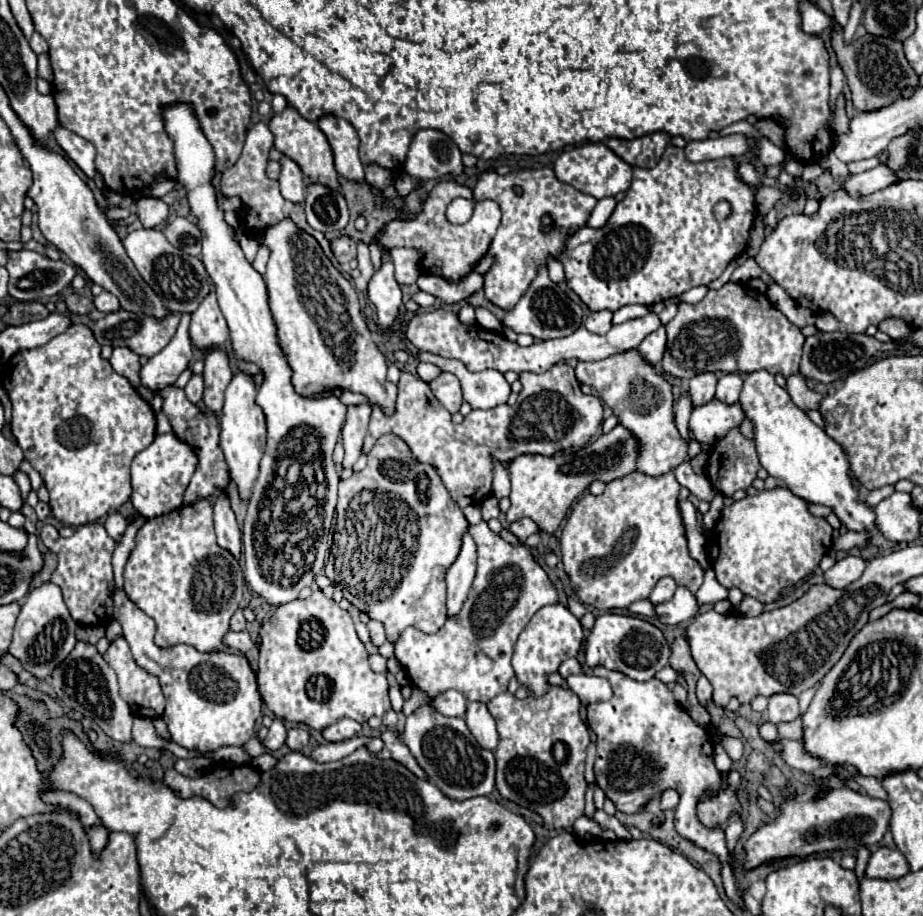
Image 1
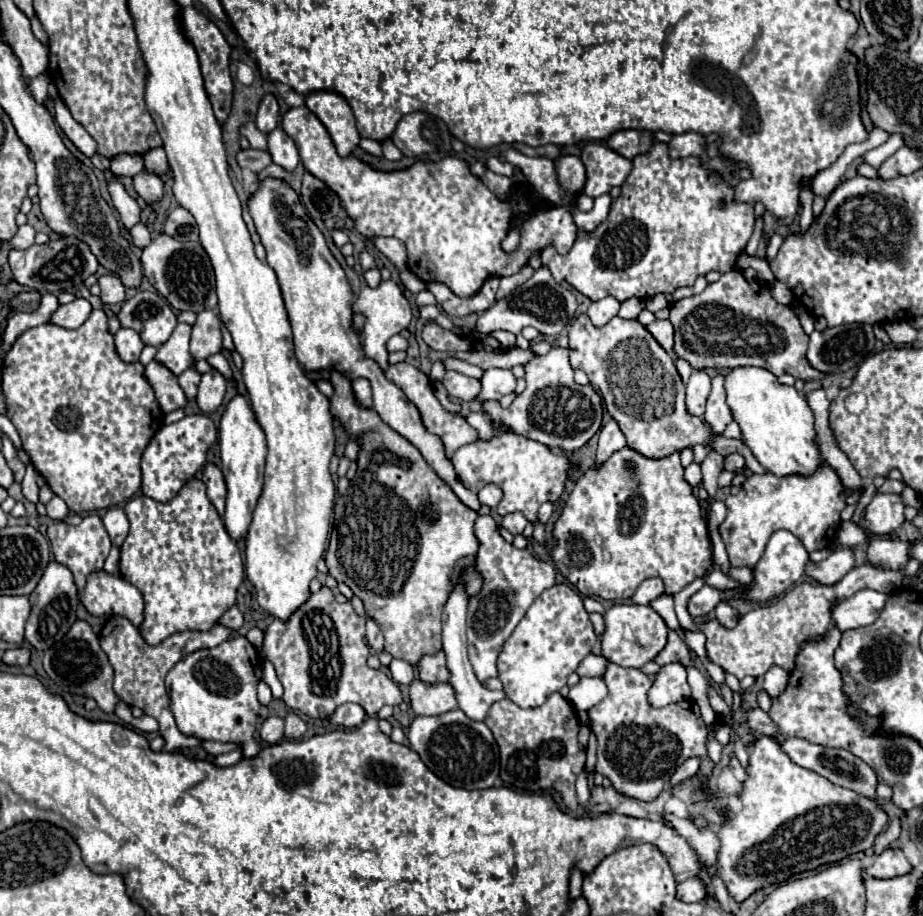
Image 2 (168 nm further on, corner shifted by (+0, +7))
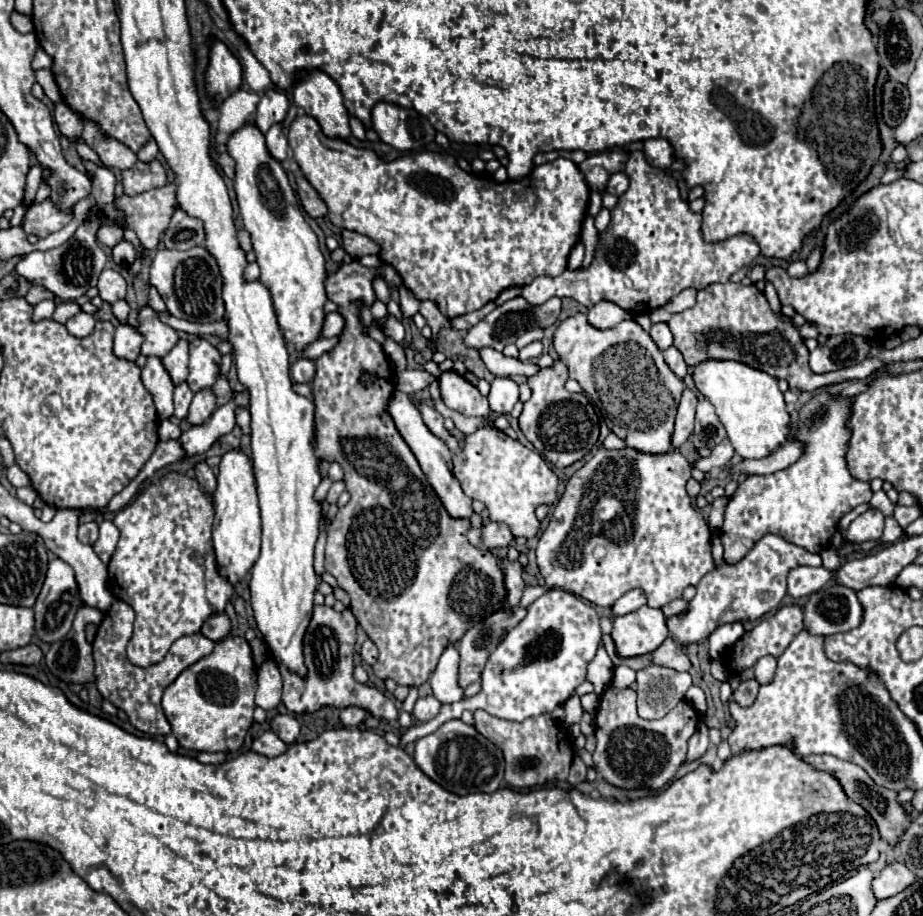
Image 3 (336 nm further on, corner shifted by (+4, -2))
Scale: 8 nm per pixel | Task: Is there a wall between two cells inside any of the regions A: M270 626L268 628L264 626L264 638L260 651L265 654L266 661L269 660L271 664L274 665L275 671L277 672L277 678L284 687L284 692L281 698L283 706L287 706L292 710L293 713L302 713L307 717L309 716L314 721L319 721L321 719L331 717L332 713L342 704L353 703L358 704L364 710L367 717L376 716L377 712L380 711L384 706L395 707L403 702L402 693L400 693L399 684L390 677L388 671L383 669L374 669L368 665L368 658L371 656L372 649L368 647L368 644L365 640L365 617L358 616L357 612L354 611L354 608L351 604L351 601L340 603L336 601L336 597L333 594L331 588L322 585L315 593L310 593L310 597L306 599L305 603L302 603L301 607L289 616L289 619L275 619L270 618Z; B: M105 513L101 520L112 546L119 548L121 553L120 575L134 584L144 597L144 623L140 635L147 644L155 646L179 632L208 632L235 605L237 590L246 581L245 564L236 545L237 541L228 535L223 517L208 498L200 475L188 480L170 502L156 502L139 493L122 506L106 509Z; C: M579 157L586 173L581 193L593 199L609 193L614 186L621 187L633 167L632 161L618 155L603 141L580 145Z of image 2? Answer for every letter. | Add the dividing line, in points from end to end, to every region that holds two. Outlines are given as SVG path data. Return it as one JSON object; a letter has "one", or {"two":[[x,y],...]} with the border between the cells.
{"A":"one","B":{"two":[[122,506],[128,522],[128,533],[119,548]]},"C":"one"}

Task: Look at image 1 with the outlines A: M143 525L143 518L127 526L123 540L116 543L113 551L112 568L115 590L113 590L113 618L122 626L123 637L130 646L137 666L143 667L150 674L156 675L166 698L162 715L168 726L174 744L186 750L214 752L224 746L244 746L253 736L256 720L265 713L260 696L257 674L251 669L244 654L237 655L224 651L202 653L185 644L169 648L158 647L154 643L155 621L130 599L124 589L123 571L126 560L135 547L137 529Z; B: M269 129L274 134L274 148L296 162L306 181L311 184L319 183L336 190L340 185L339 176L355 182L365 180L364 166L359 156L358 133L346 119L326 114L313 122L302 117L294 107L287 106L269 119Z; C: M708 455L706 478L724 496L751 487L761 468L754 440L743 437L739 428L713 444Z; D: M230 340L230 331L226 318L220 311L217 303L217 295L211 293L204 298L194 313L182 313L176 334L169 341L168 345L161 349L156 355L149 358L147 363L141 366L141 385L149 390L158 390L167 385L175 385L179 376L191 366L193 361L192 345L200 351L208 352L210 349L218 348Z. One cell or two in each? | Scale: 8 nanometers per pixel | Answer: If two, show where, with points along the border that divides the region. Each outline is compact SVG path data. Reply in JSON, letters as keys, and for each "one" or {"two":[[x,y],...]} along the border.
{"A":"one","B":{"two":[[317,122],[317,126],[327,139],[332,151],[334,168],[339,175]]},"C":"one","D":{"two":[[191,314],[188,324],[188,336],[192,344]]}}

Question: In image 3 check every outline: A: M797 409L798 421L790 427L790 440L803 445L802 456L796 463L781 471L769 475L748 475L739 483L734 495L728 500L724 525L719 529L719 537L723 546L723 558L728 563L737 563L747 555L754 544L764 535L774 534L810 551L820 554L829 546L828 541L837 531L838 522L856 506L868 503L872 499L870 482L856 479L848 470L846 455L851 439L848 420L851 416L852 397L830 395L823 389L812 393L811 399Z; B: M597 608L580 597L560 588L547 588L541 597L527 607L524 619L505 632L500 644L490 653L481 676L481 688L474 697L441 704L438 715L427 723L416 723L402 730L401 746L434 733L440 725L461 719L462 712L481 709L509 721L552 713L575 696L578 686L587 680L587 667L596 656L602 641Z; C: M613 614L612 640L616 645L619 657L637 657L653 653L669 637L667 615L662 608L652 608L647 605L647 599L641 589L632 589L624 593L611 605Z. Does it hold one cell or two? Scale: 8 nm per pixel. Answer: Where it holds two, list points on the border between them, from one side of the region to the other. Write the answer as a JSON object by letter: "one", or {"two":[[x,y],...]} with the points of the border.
{"A":"one","B":"one","C":{"two":[[646,604],[630,612],[613,617]]}}

